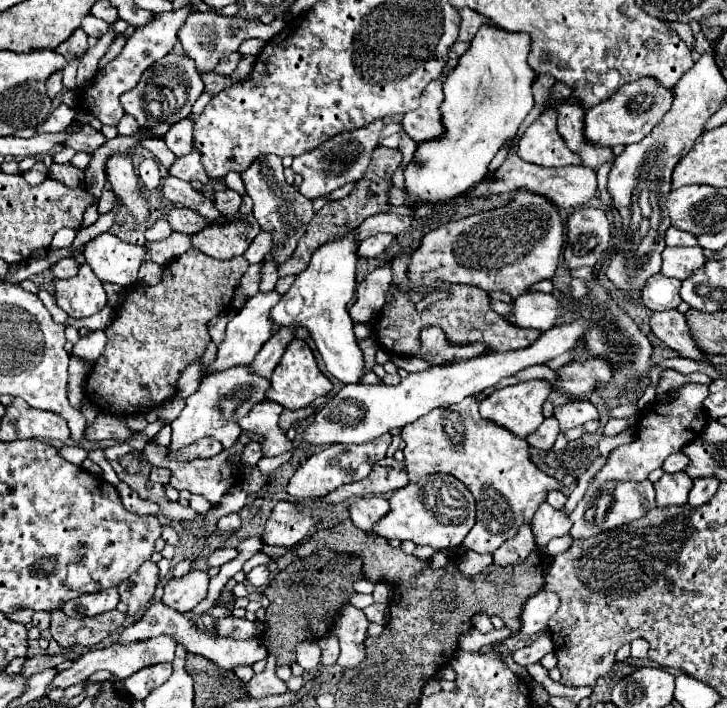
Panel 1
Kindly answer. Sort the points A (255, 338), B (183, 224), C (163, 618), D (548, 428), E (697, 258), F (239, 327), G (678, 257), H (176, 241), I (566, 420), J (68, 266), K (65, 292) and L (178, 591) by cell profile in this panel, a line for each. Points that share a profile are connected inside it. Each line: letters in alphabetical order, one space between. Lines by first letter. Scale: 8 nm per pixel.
A F
B
C
D
E G
H
I
J
K
L

